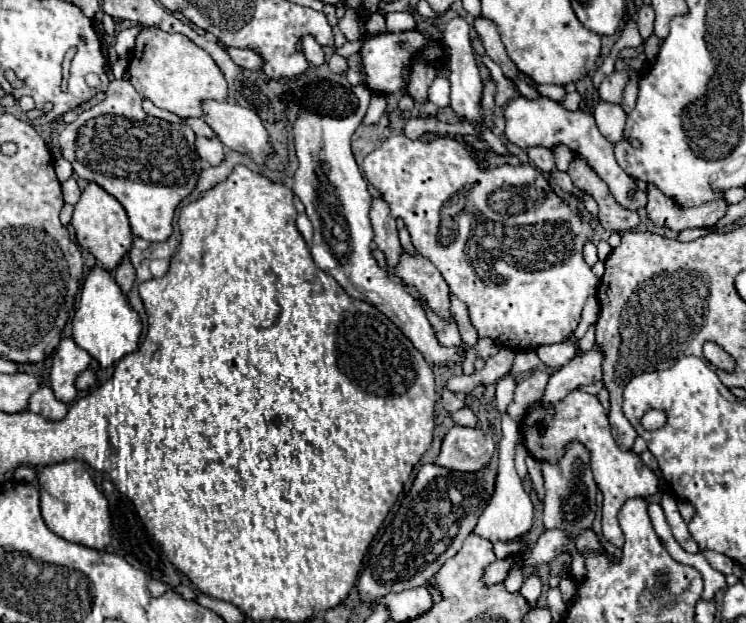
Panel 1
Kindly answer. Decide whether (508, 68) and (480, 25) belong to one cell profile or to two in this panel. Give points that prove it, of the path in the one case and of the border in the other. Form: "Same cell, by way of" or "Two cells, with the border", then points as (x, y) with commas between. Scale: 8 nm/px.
Same cell, by way of (497, 47)

